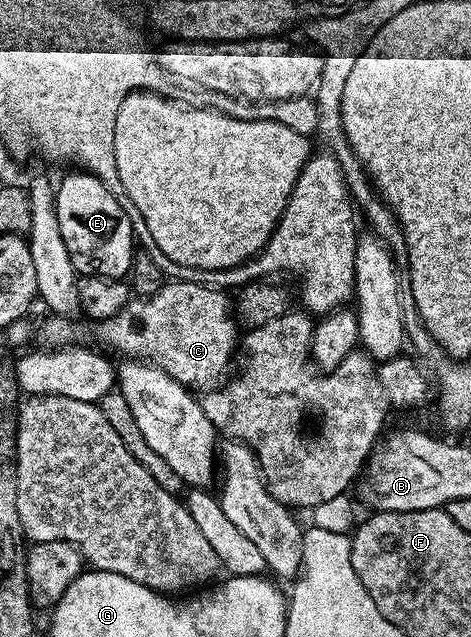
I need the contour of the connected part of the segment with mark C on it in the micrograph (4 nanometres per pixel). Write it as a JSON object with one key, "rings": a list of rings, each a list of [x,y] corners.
{"rings":[[[173,280],[151,298],[128,301],[117,316],[98,322],[94,328],[101,344],[124,353],[124,358],[157,366],[195,391],[210,390],[228,376],[227,368],[241,337],[232,298],[224,290]]]}

